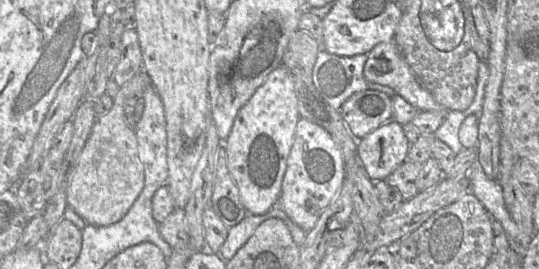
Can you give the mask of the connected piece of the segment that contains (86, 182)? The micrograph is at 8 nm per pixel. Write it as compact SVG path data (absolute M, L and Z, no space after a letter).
M142 70L120 87L110 111L97 116L78 162L70 171L67 204L89 225L109 226L120 221L144 188L144 167L138 155L135 128L128 124L124 103L130 97L139 98L148 86L152 86L150 76Z

